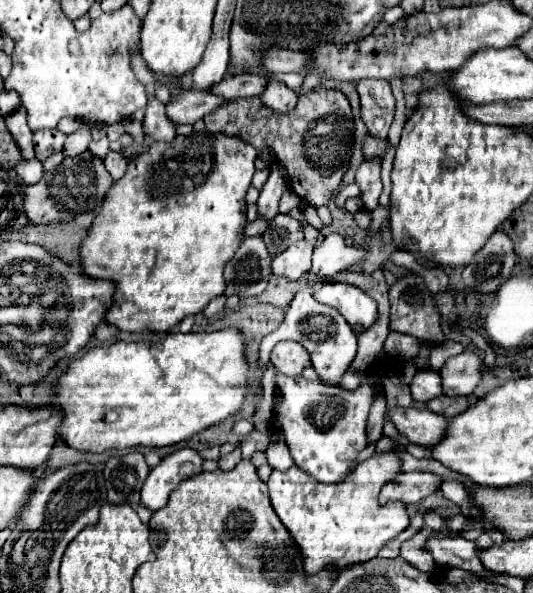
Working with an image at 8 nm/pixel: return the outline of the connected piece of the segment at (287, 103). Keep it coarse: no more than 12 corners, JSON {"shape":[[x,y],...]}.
{"shape":[[272,81],[260,95],[276,113],[290,113],[298,93],[282,81]]}

